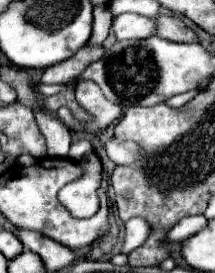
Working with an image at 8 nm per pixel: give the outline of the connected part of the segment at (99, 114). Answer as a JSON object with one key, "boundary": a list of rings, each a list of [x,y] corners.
{"boundary":[[[80,80],[80,84],[76,86],[76,100],[78,104],[84,108],[84,112],[88,112],[92,116],[90,122],[80,122],[72,116],[72,112],[68,110],[58,110],[58,118],[74,132],[98,132],[98,130],[104,130],[106,126],[110,126],[120,114],[122,114],[122,108],[114,102],[110,102],[102,92],[100,92],[100,86],[92,80]]]}

